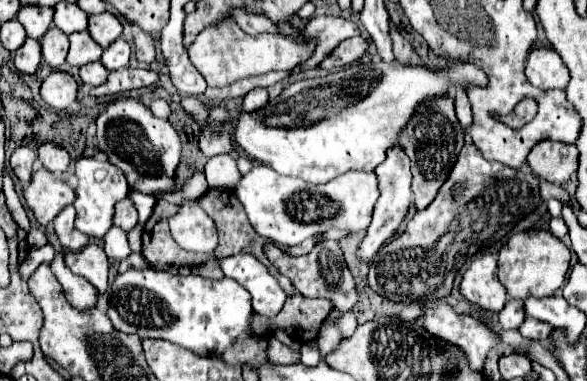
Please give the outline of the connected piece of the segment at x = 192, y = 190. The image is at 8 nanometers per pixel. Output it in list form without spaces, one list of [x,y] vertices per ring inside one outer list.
[[[195,173],[195,175],[183,185],[183,189],[179,189],[179,191],[175,191],[175,193],[171,193],[171,195],[163,195],[163,199],[167,199],[169,203],[177,203],[177,201],[181,201],[181,199],[199,197],[199,195],[203,195],[207,189],[209,189],[209,187],[207,187],[205,175],[203,175],[203,173]]]

